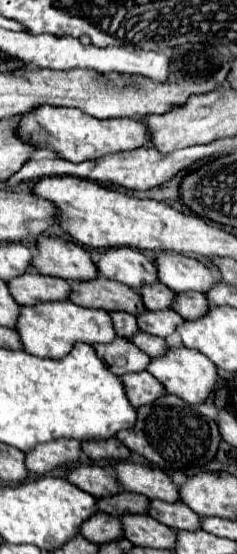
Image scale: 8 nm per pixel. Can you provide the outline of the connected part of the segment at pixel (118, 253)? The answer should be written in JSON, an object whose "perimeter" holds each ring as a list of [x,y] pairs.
{"perimeter":[[[117,247],[105,251],[99,257],[97,267],[99,275],[111,281],[119,281],[131,289],[141,289],[143,285],[159,281],[157,265],[141,251],[129,247]]]}

